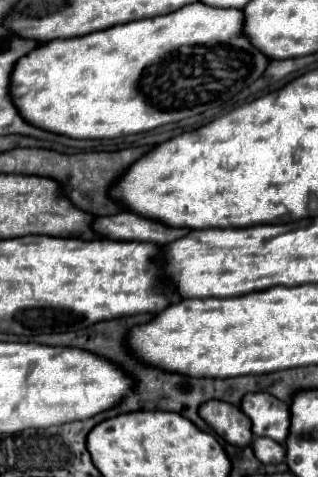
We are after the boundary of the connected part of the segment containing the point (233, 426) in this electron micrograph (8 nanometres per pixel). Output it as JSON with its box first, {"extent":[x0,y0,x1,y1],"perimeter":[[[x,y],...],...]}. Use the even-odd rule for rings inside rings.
{"extent":[198,401,252,447],"perimeter":[[[206,401],[200,405],[198,413],[226,443],[236,447],[246,447],[252,443],[252,425],[240,407],[226,401]]]}

